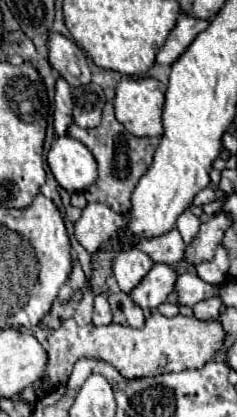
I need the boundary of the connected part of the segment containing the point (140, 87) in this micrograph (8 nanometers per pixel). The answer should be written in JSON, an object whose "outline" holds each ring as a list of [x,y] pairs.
{"outline":[[[139,77],[123,79],[117,85],[113,99],[115,115],[125,129],[137,137],[161,137],[163,135],[163,103],[165,85],[159,79]]]}

